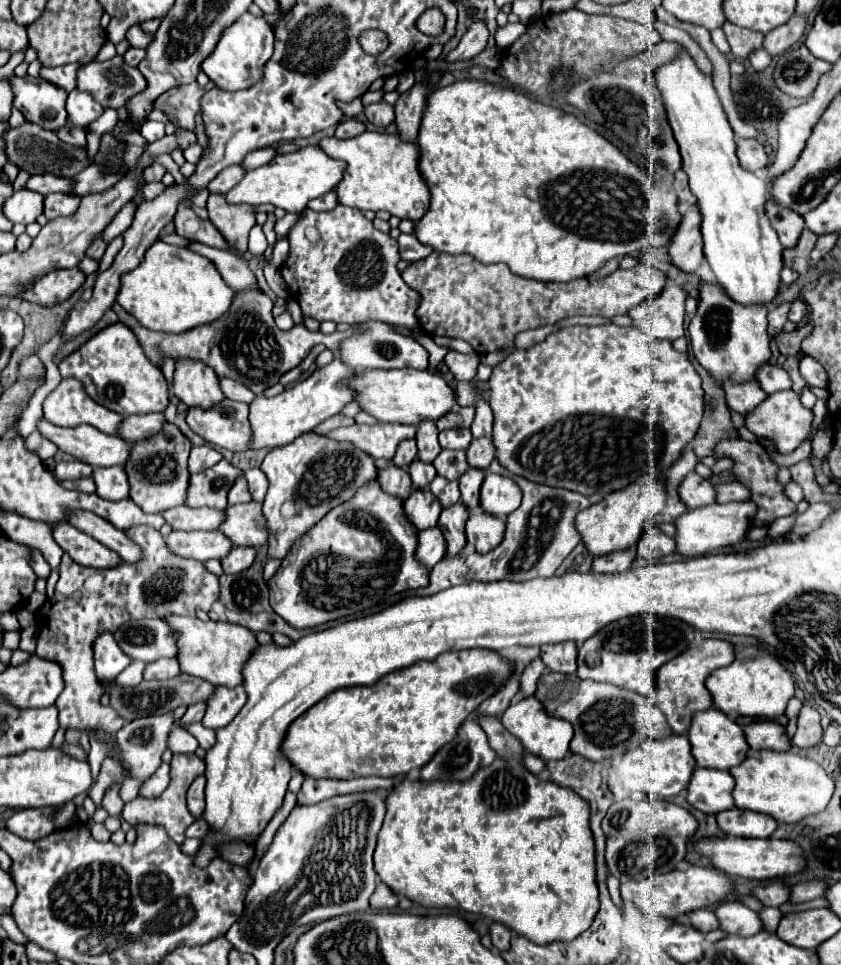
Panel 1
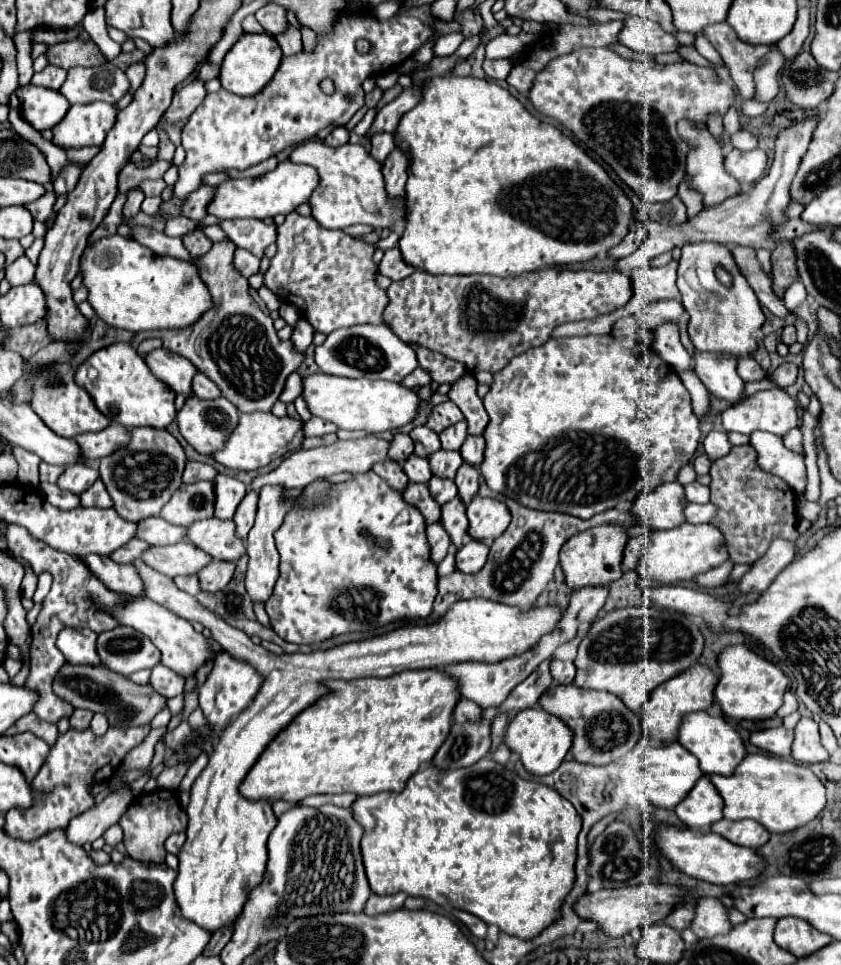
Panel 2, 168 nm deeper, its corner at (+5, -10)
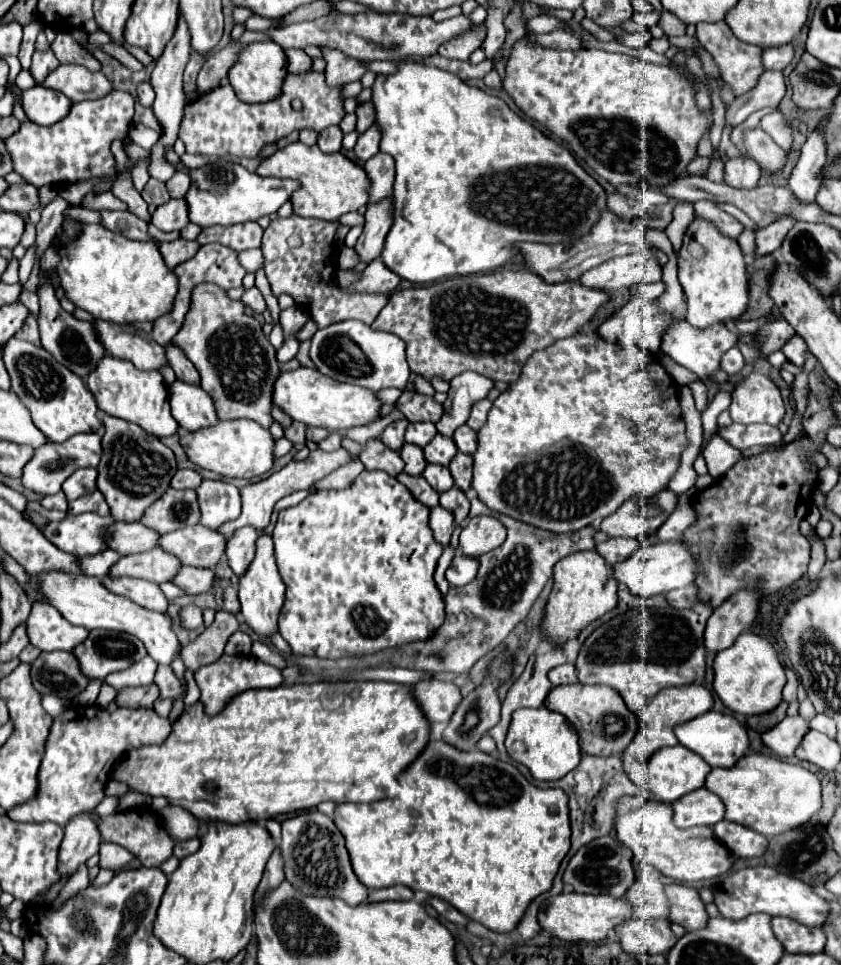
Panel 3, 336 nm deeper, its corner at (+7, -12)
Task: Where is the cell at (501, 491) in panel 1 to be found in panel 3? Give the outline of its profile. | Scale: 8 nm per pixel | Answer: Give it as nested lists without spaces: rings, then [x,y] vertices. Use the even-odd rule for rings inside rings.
[[[480,515],[468,519],[460,533],[460,549],[466,557],[478,559],[484,553],[494,551],[506,539],[504,525],[490,515]]]

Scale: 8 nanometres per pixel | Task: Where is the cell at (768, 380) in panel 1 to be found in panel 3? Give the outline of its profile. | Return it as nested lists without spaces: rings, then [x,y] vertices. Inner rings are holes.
[[[738,347],[728,349],[728,351],[722,355],[722,359],[720,359],[720,369],[726,371],[728,375],[736,375],[742,367],[744,367],[744,357],[742,357],[742,353],[738,351]]]

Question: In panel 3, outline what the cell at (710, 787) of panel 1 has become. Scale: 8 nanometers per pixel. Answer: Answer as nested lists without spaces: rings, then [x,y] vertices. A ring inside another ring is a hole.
[[[706,787],[674,801],[672,809],[674,809],[674,823],[678,827],[692,827],[692,825],[712,827],[724,819],[724,803]]]

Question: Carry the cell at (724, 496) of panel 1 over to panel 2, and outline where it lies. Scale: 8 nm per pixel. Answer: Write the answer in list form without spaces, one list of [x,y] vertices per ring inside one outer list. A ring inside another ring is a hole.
[[[688,503],[688,507],[686,507],[688,523],[708,523],[708,521],[712,521],[714,515],[716,515],[716,505],[712,505],[712,503],[704,503],[704,505]]]

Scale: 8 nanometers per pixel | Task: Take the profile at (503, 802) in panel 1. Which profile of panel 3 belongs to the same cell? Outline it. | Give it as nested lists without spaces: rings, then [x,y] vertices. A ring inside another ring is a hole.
[[[430,739],[428,745],[424,747],[424,751],[410,763],[410,767],[406,767],[402,771],[400,777],[402,777],[400,783],[408,787],[408,795],[404,795],[404,799],[382,799],[378,803],[366,803],[366,805],[340,803],[334,809],[334,823],[338,825],[338,831],[346,839],[346,849],[350,853],[350,861],[354,857],[354,873],[358,875],[358,879],[368,889],[406,885],[412,891],[424,891],[428,895],[448,901],[460,913],[464,913],[468,919],[474,919],[492,931],[510,933],[510,929],[514,929],[514,925],[518,925],[518,917],[522,917],[522,909],[526,909],[526,905],[534,897],[550,891],[552,879],[558,873],[562,859],[566,857],[566,853],[570,849],[570,819],[568,819],[566,793],[562,789],[536,787],[530,781],[526,781],[526,777],[512,763],[504,763],[498,757],[482,753],[482,751],[460,751],[460,749],[452,747],[450,743],[446,743],[444,739]]]

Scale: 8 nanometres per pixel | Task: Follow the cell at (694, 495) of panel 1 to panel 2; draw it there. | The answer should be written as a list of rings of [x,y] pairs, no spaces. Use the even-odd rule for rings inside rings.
[[[678,481],[664,483],[652,493],[644,493],[636,499],[632,511],[646,523],[648,529],[674,529],[686,523],[684,507],[688,505],[684,487]]]

